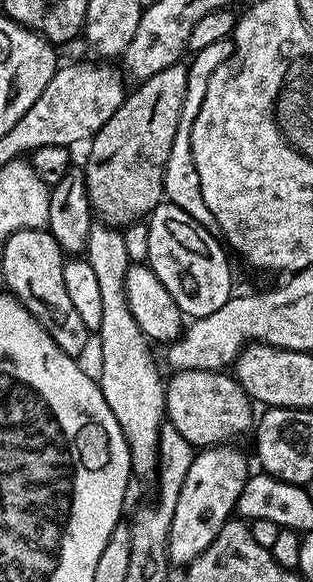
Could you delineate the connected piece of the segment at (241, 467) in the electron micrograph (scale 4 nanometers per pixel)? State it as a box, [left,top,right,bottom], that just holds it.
[169,445,249,564]

